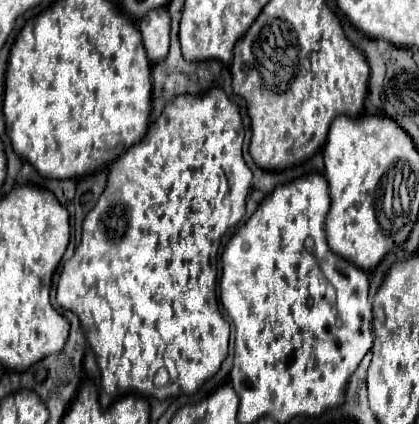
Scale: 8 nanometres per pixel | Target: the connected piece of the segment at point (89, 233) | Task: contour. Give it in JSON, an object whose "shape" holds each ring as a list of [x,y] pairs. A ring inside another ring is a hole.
{"shape":[[[214,88],[202,96],[176,96],[172,100],[168,100],[168,104],[164,106],[162,114],[158,116],[158,120],[148,128],[146,136],[142,142],[138,142],[136,146],[132,146],[128,152],[124,152],[118,160],[114,160],[108,166],[108,180],[106,180],[106,188],[100,196],[100,200],[96,202],[96,206],[86,214],[84,222],[82,222],[82,240],[74,252],[74,256],[64,264],[60,280],[58,280],[58,292],[56,292],[56,300],[62,308],[72,310],[82,324],[82,330],[86,334],[88,344],[92,346],[92,350],[96,352],[96,360],[102,372],[100,378],[100,406],[108,408],[116,396],[128,394],[128,392],[138,392],[140,396],[156,396],[162,394],[166,396],[174,396],[174,394],[192,394],[196,392],[208,378],[212,378],[220,364],[224,362],[226,354],[228,354],[228,336],[230,336],[230,326],[228,322],[220,316],[218,312],[218,302],[216,302],[216,276],[218,276],[218,250],[220,250],[220,242],[222,236],[234,228],[240,218],[244,216],[244,204],[246,204],[246,196],[250,190],[250,182],[252,182],[252,172],[246,166],[244,158],[242,158],[242,142],[244,142],[244,126],[242,126],[242,116],[236,104],[232,104],[226,94],[220,88]],[[166,368],[170,374],[170,382],[166,384],[166,388],[156,388],[154,386],[154,374]]]}

